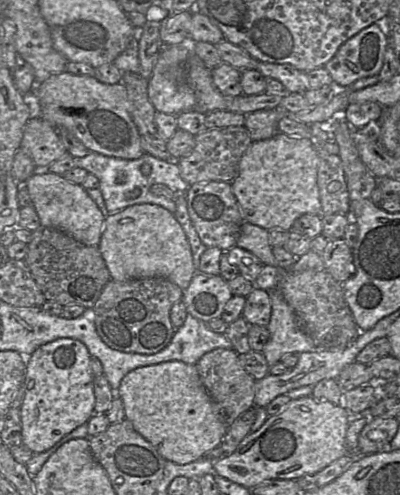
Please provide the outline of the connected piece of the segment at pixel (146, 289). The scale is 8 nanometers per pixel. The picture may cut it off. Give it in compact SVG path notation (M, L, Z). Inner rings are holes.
M165 278L111 279L93 307L97 333L114 350L154 355L171 343L176 331L170 318L171 309L175 303L182 301L183 292L178 285Z

